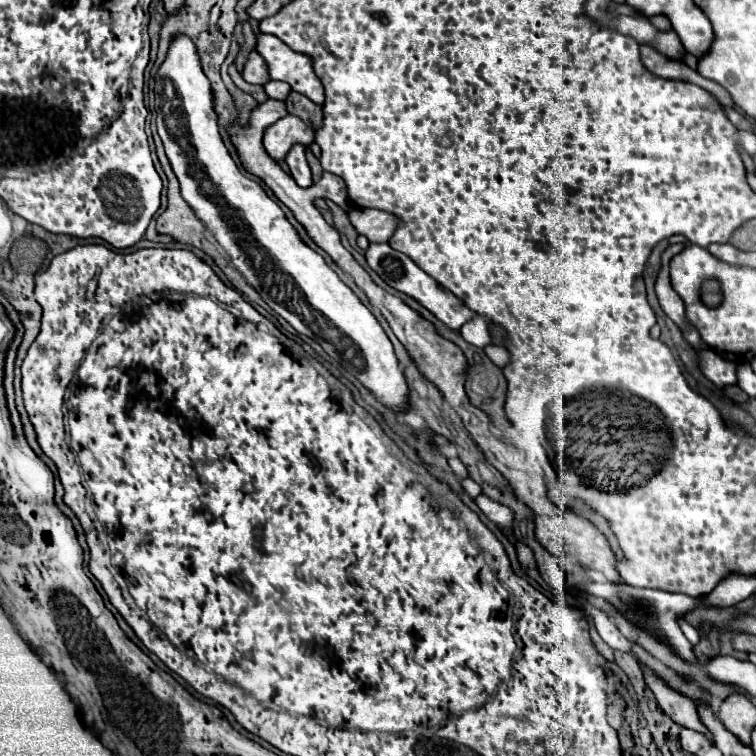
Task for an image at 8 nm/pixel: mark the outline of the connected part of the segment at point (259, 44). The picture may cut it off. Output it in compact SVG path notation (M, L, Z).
M256 33L256 51L264 57L270 79L288 83L292 91L306 95L316 105L324 103L324 87L314 75L308 55L296 53L278 37L262 33Z

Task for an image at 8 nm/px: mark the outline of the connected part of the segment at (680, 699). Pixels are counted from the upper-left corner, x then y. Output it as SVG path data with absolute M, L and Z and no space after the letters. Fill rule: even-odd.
M644 669L644 677L646 677L646 685L648 689L656 695L656 701L658 705L662 707L662 711L674 721L678 723L680 727L686 727L686 729L692 729L692 731L698 731L698 733L704 733L708 735L708 729L706 725L700 721L700 715L698 715L698 709L694 705L694 701L690 701L688 697L676 693L674 689L670 689L668 685L664 685L664 681L660 681L650 669Z

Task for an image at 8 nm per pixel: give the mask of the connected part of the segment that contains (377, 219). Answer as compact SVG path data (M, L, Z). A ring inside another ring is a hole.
M348 209L348 217L350 217L350 223L356 229L356 233L368 237L370 243L386 243L396 229L396 217L382 213L378 209Z

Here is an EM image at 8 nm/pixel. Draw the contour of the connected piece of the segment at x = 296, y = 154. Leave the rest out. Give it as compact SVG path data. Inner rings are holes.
M294 145L286 157L286 163L290 167L292 177L298 181L300 187L310 187L313 184L312 175L310 175L310 167L306 161L306 153L302 145Z

